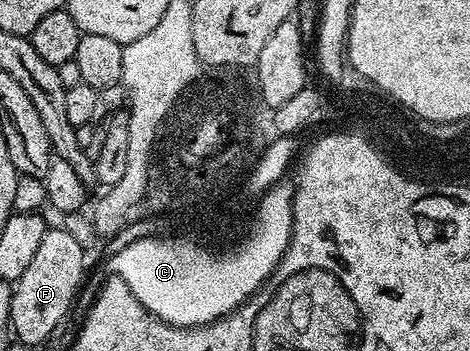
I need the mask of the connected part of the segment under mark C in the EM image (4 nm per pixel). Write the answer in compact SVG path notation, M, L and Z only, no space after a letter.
M282 179L276 185L271 186L255 205L255 210L260 214L260 222L252 230L252 236L249 241L241 245L229 256L209 256L209 253L201 252L201 249L194 248L191 244L181 244L181 241L171 241L167 235L160 237L141 237L138 241L133 241L130 245L125 245L109 261L109 273L115 277L121 277L127 287L143 303L147 312L153 313L161 320L169 322L171 325L180 325L182 327L192 327L194 325L208 325L210 321L215 321L219 317L233 309L238 309L245 300L255 293L260 286L257 281L263 283L262 277L257 277L257 269L261 265L272 265L276 267L273 261L279 263L280 259L277 253L284 255L281 245L286 248L289 246L285 242L285 229L293 232L293 190L292 184L288 185L288 180Z

